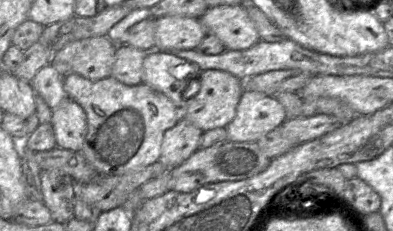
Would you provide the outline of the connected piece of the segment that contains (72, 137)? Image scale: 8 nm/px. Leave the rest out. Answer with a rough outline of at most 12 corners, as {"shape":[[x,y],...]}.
{"shape":[[67,97],[51,110],[56,145],[81,151],[83,108]]}

